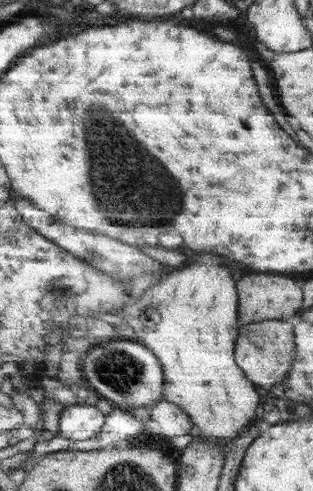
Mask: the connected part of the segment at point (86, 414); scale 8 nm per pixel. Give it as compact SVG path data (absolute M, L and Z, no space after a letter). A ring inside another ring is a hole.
M92 403L65 405L61 412L58 435L70 441L91 440L102 432L106 417Z

